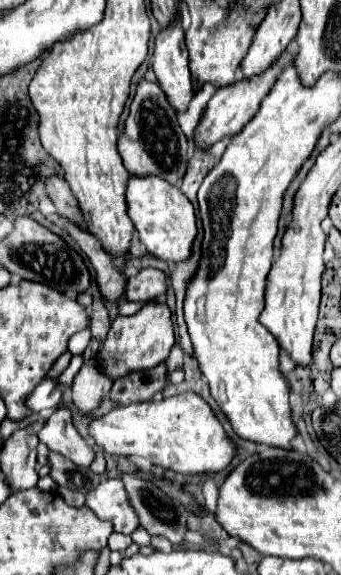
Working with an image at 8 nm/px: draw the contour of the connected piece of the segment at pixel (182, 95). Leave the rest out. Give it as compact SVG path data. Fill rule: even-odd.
M181 21L163 29L155 39L153 71L171 107L177 113L185 113L189 109L191 99L195 97L195 89L191 83L185 33Z

